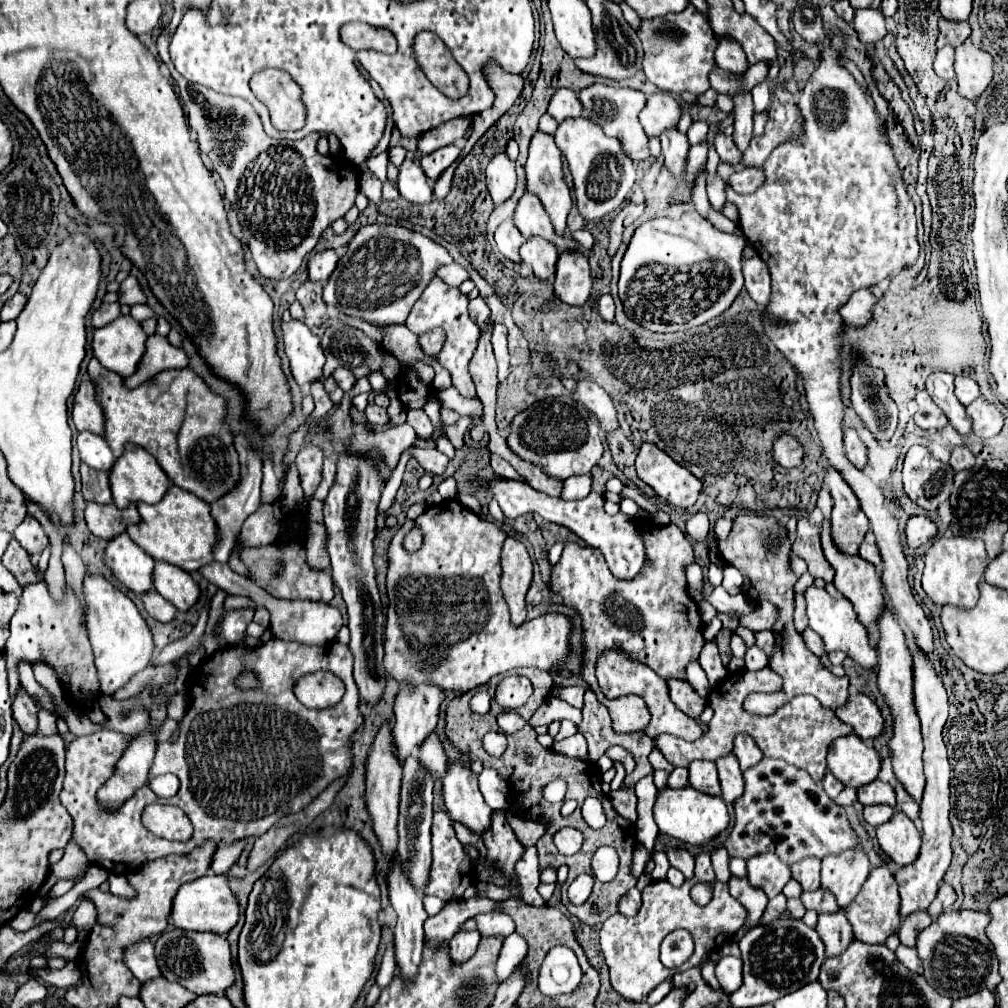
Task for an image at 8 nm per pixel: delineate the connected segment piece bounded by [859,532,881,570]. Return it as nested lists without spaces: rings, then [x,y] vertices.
[[[869,532],[859,548],[859,556],[865,558],[867,562],[871,562],[875,568],[881,570],[881,556],[879,556],[879,550],[877,550],[877,544],[875,544],[875,536],[873,532]]]

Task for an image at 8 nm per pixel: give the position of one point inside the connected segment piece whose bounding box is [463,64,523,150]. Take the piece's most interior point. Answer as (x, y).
(506, 87)

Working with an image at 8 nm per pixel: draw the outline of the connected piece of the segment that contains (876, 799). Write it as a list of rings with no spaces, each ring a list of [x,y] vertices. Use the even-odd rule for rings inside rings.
[[[873,780],[871,784],[865,784],[857,790],[859,802],[863,806],[875,806],[875,804],[889,804],[891,808],[897,808],[895,804],[895,790],[891,784],[885,784],[881,780]]]

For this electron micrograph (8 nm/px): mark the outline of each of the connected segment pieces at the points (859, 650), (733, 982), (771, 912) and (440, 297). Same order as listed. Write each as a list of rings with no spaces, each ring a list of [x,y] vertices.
[[[809,586],[803,592],[803,596],[805,596],[805,602],[807,602],[809,628],[823,638],[827,652],[831,652],[831,650],[843,650],[843,652],[849,654],[849,658],[853,658],[861,666],[875,670],[875,666],[877,666],[877,652],[871,646],[871,640],[869,640],[867,630],[857,620],[857,614],[853,610],[853,604],[847,598],[835,600],[823,588],[815,588],[815,586]]]
[[[725,956],[719,960],[715,968],[717,980],[721,982],[721,988],[731,994],[741,986],[741,958],[735,956]]]
[[[781,892],[777,898],[771,898],[769,900],[769,904],[767,904],[767,910],[765,910],[765,914],[763,914],[763,918],[761,918],[761,924],[769,924],[769,922],[773,922],[773,920],[777,920],[777,916],[786,910],[787,898],[785,898],[785,894]]]
[[[433,278],[433,282],[429,282],[429,286],[423,290],[421,298],[415,302],[409,318],[407,318],[407,328],[411,332],[415,332],[417,336],[433,330],[435,326],[445,330],[445,344],[441,348],[441,352],[437,354],[437,360],[451,372],[453,378],[453,386],[467,398],[477,398],[475,396],[475,384],[471,380],[469,374],[469,360],[477,348],[477,340],[479,340],[479,328],[473,324],[473,320],[469,318],[469,310],[467,310],[469,298],[467,294],[463,294],[459,288],[447,286],[441,278]]]

